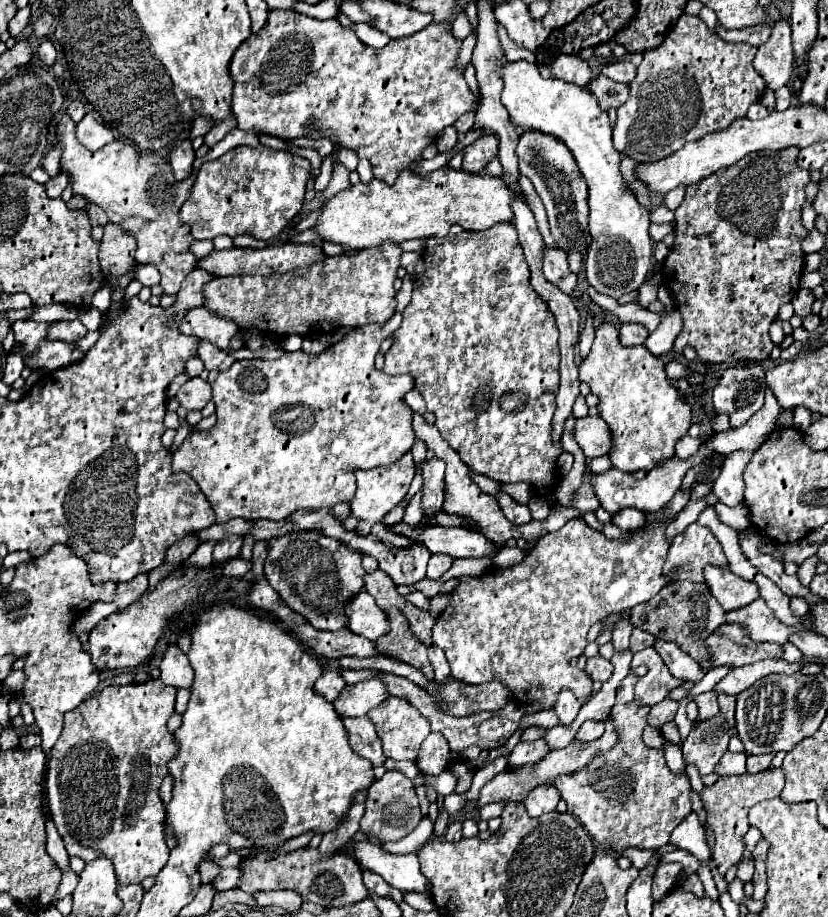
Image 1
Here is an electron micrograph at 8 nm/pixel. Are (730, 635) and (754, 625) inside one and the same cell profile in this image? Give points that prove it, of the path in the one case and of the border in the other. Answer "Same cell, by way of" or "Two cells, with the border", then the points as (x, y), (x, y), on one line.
Two cells, with the border (726, 623), (729, 623), (730, 625), (739, 625), (742, 629), (744, 629), (745, 636), (748, 637), (750, 641), (760, 643), (777, 643), (781, 645)

